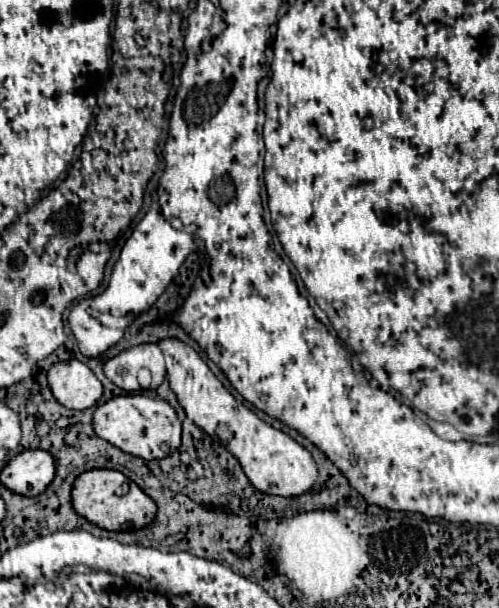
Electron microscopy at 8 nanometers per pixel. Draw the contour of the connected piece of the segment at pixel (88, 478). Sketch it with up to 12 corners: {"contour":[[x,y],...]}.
{"contour":[[116,470],[74,482],[72,504],[104,530],[144,528],[154,500]]}

